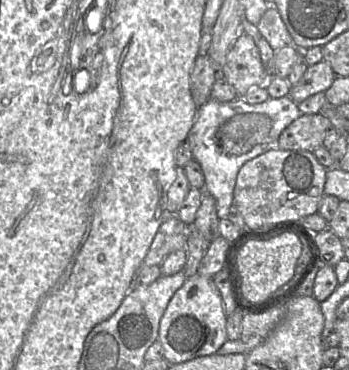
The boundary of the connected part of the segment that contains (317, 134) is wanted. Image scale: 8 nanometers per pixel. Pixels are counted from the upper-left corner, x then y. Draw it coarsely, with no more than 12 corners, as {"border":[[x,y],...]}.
{"border":[[302,114],[279,136],[280,150],[314,152],[331,123]]}

